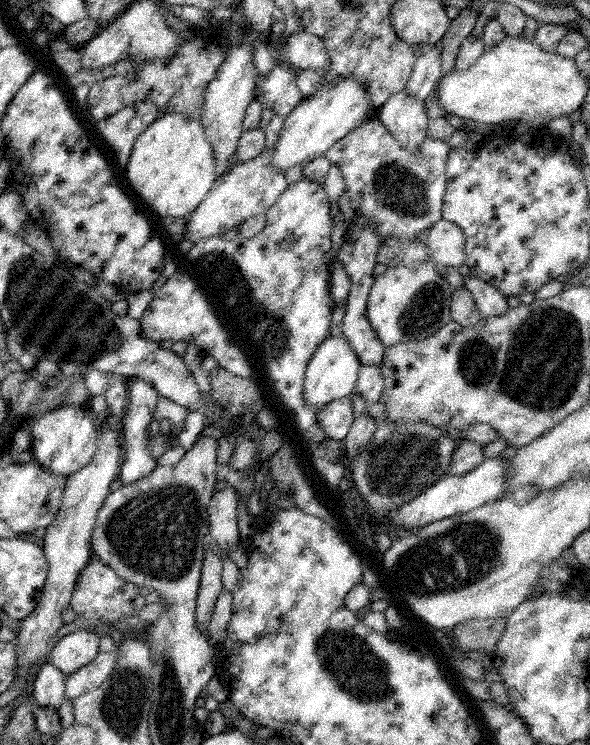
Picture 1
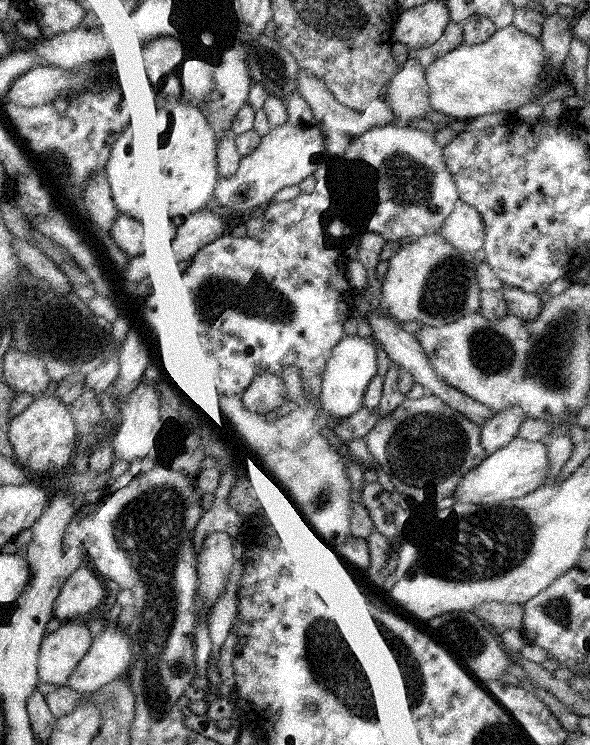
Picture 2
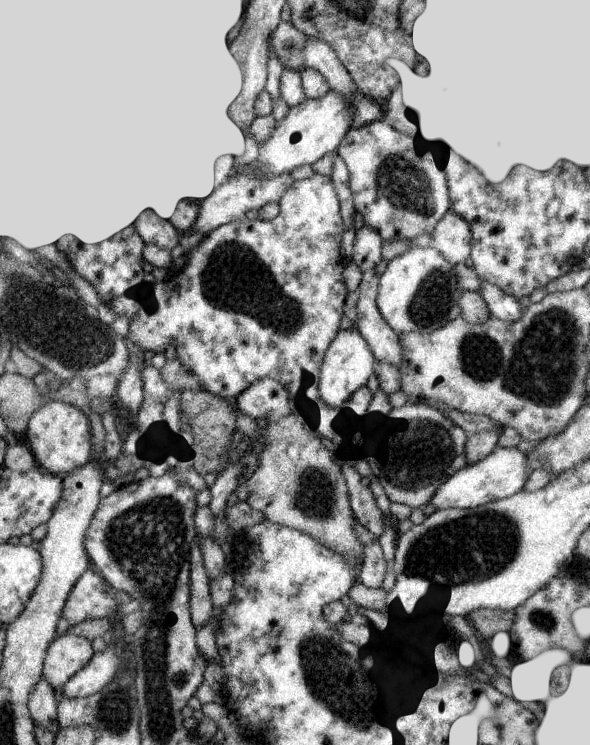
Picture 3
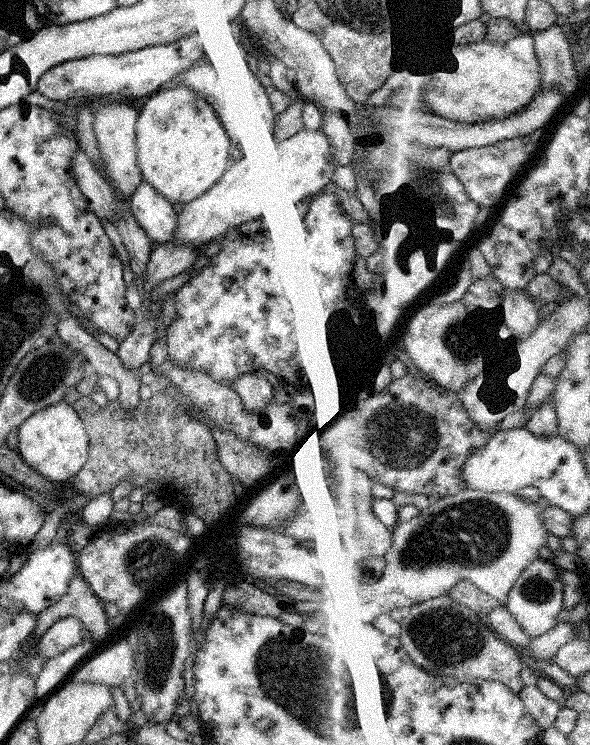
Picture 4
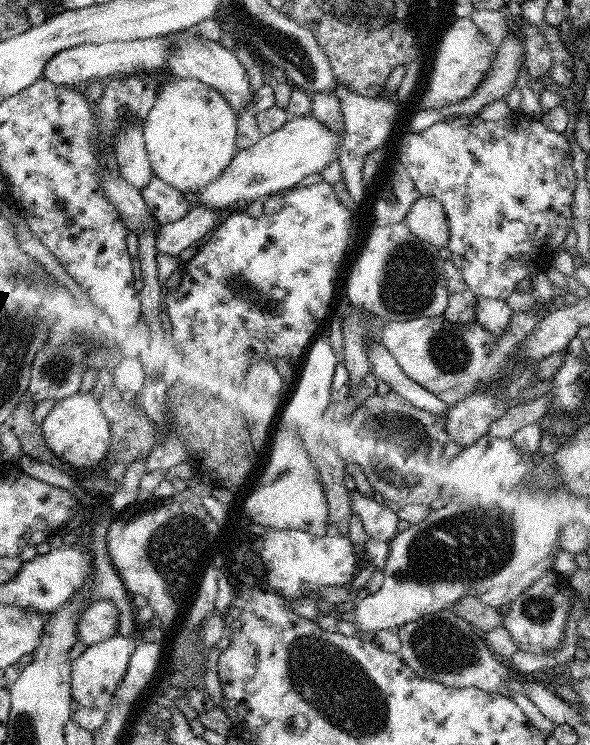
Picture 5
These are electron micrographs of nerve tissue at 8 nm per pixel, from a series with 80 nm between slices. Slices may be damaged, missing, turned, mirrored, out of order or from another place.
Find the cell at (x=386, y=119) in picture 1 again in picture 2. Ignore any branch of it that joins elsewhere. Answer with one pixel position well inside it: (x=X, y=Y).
(x=408, y=98)

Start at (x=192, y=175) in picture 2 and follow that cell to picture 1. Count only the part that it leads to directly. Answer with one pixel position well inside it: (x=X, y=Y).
(x=172, y=170)

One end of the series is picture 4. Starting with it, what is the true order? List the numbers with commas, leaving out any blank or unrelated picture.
4, 5, 2, 3, 1

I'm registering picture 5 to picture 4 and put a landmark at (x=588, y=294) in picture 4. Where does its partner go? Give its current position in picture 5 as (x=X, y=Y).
(x=566, y=308)

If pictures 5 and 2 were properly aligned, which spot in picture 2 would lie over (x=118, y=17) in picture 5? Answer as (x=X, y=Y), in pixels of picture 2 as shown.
(x=88, y=39)

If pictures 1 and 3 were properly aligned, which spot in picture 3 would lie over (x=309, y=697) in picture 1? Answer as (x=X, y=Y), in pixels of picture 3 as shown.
(x=297, y=705)

